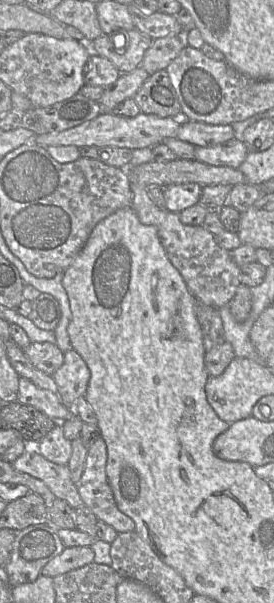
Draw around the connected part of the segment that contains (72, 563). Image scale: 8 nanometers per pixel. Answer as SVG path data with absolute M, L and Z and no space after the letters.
M90 546L65 547L42 568L41 575L54 578L92 563L94 556Z

